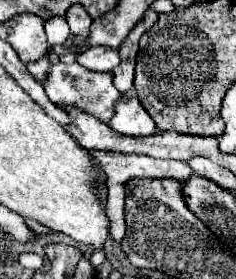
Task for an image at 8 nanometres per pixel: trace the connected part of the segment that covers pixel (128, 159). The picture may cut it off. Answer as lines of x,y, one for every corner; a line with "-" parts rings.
92,150
90,152
104,168
108,180
108,218
112,218
112,226
110,226
110,236
112,240
120,242
124,238
124,205
125,205
125,189
124,184
130,178
174,178
178,182
186,182
192,176
192,170
188,168
186,162
180,160
156,160
150,156
136,156
136,154
122,154
122,152
104,152
104,150

